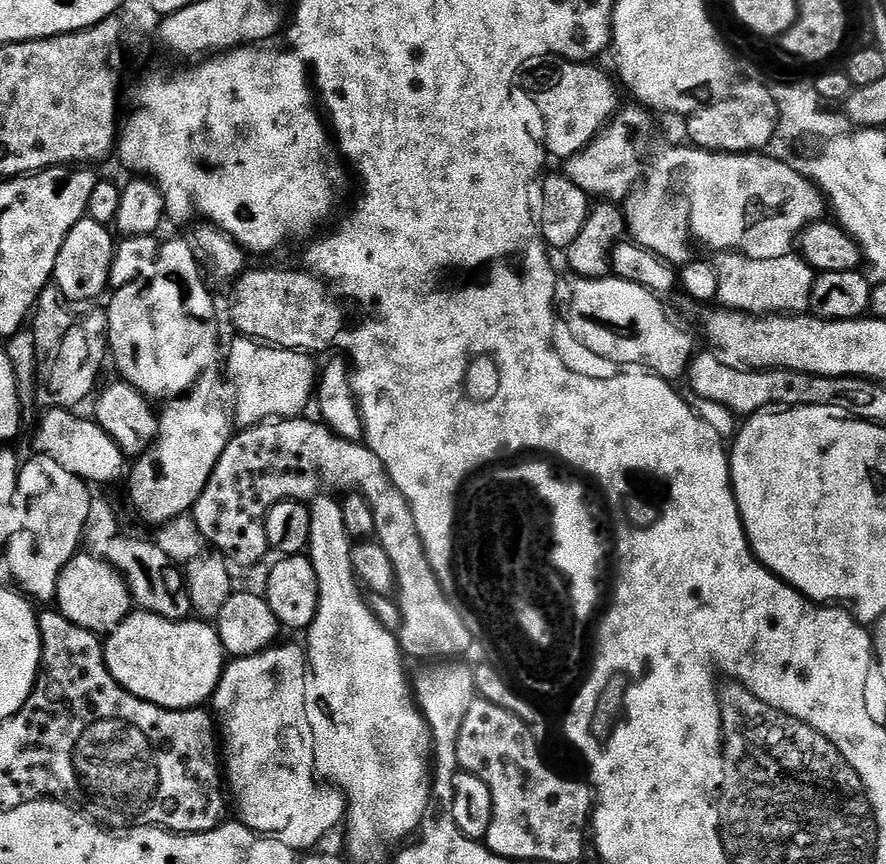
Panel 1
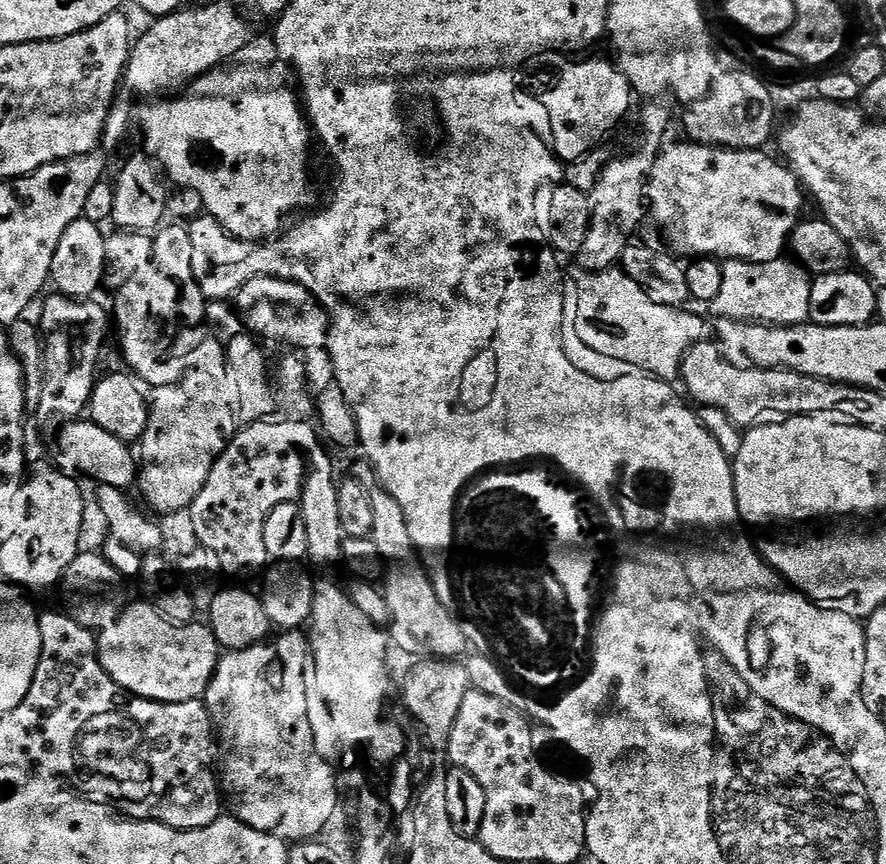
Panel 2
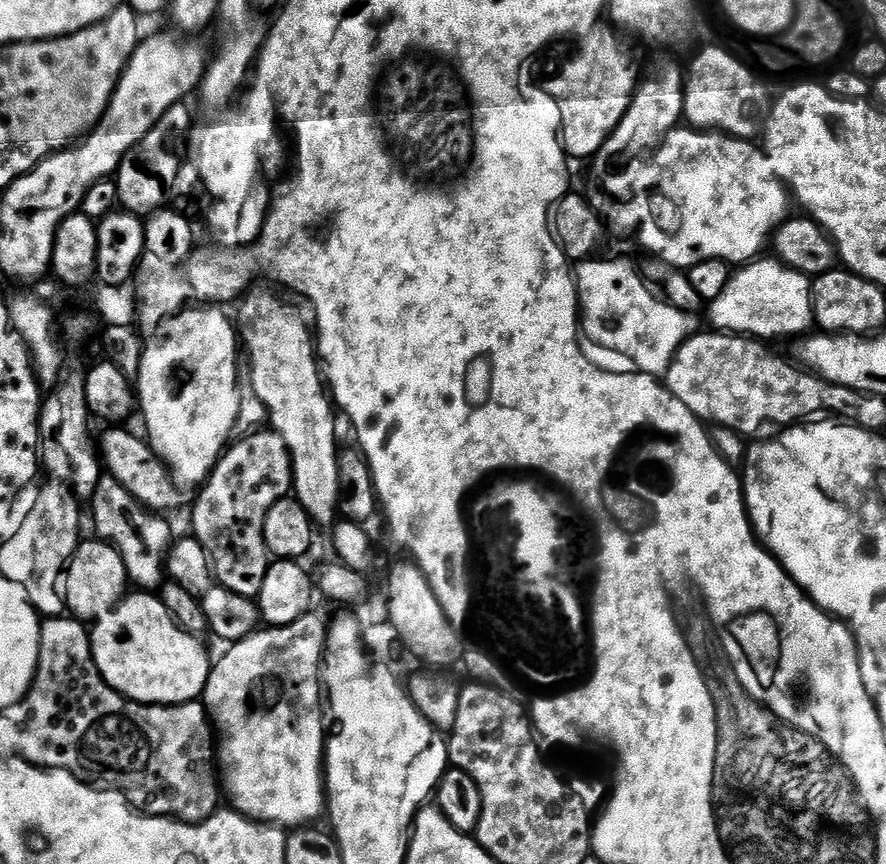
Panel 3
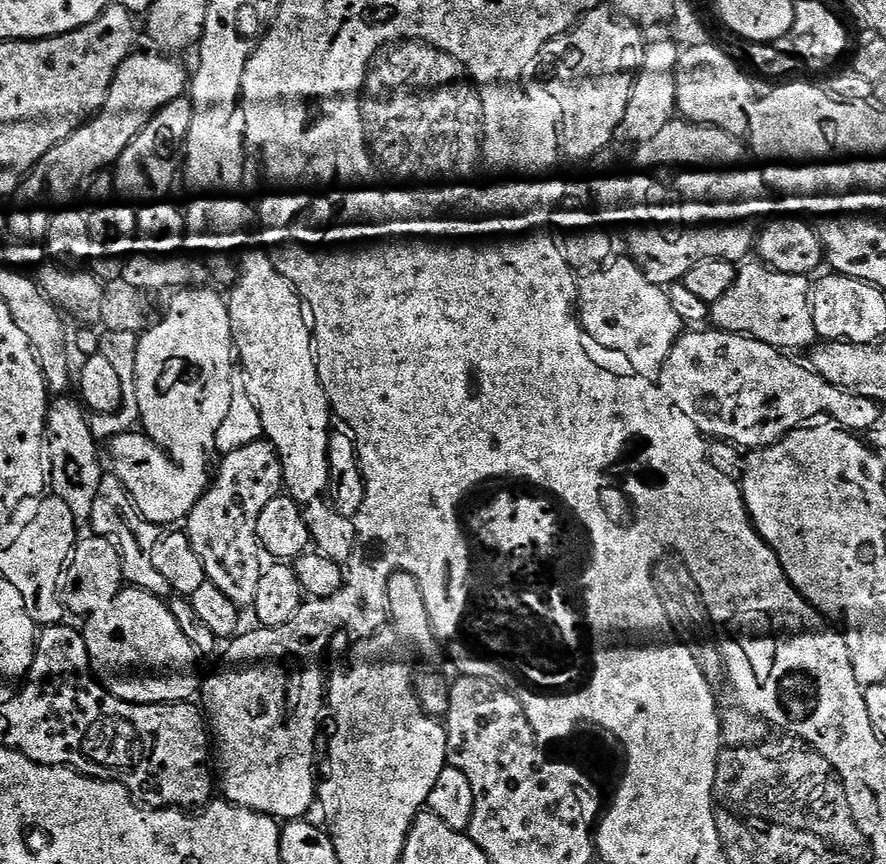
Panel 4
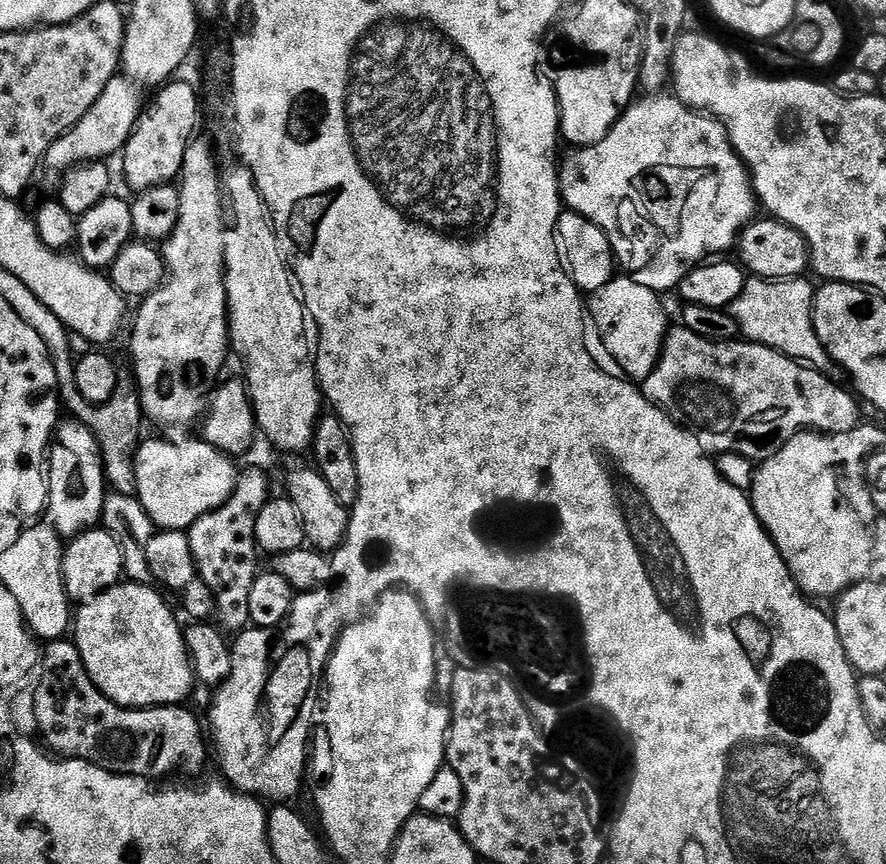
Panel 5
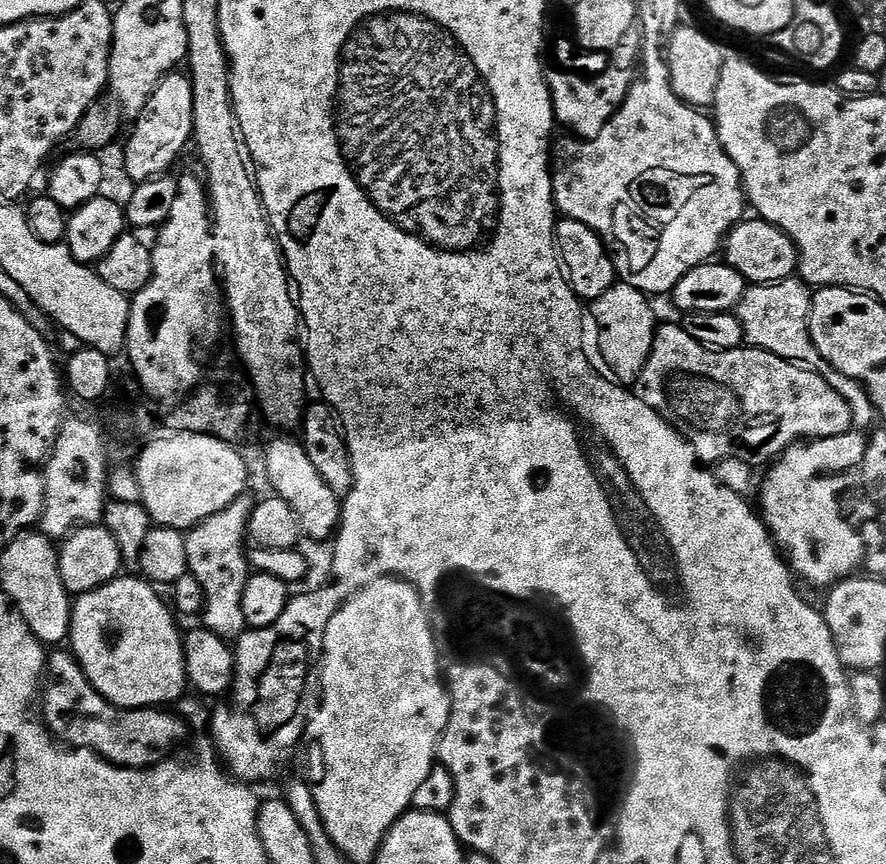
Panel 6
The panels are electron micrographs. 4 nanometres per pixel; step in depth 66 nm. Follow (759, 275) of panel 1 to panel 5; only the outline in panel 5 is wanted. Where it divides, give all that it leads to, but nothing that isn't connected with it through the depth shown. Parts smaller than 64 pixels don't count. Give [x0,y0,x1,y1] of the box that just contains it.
[730,278,834,374]

